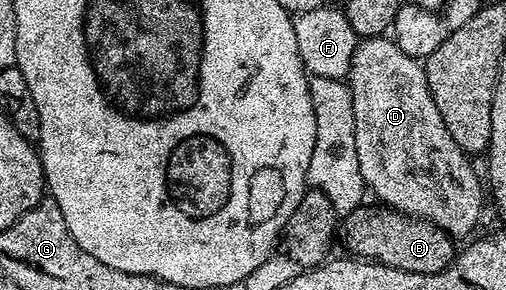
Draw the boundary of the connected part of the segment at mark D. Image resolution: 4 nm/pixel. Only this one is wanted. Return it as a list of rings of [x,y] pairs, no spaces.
[[[387,36],[365,37],[359,42],[353,53],[353,61],[350,63],[346,81],[351,86],[353,93],[355,150],[358,155],[358,163],[361,165],[362,179],[370,190],[371,196],[373,193],[377,197],[373,197],[377,202],[383,203],[389,209],[395,209],[397,213],[402,213],[406,217],[434,223],[443,233],[447,233],[453,239],[461,239],[460,237],[464,236],[467,238],[469,236],[467,233],[479,223],[480,216],[484,213],[486,185],[481,174],[479,177],[475,167],[468,162],[471,161],[469,154],[460,149],[458,143],[454,143],[450,131],[446,131],[446,123],[442,123],[442,115],[438,115],[438,107],[430,95],[430,87],[426,83],[423,64],[417,58],[406,55],[396,46],[395,40],[389,39]]]

